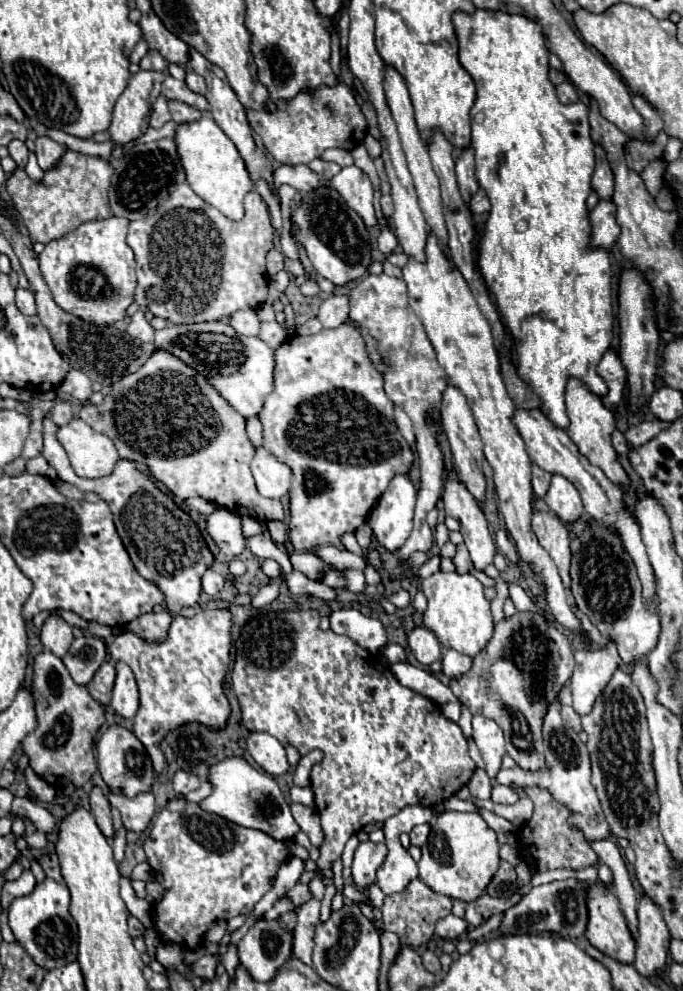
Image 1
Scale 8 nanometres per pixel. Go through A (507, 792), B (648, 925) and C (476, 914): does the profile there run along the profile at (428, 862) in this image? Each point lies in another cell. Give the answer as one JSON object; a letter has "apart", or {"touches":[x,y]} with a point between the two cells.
{"A":"apart","B":"apart","C":{"touches":[476,898]}}

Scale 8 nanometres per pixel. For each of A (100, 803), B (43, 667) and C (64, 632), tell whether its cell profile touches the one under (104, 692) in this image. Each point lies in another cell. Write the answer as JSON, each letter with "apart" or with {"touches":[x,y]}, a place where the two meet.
{"A":"apart","B":{"touches":[94,697]},"C":"apart"}

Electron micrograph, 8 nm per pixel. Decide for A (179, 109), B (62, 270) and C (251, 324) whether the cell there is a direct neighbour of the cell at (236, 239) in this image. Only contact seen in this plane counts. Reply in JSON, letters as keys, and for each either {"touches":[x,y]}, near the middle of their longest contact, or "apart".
{"A":"apart","B":{"touches":[134,259]},"C":{"touches":[242,308]}}

